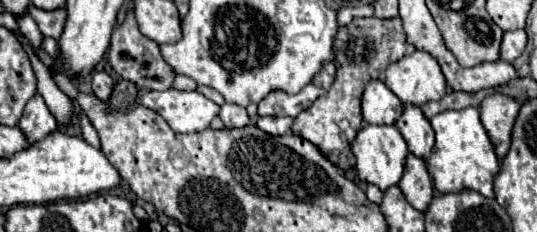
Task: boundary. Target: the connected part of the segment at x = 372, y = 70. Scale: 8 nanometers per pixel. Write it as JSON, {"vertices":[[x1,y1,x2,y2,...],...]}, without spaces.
{"vertices":[[355,18,351,24,339,28,333,42,333,62,337,68,335,82,323,98,317,98,295,118,291,132,315,144,341,170,351,170,355,166,355,156,349,148,349,142,361,128,361,94,371,78,379,78,379,72,385,72,389,62,403,58,409,54,409,50,413,52,413,46,407,46,399,18]]}

